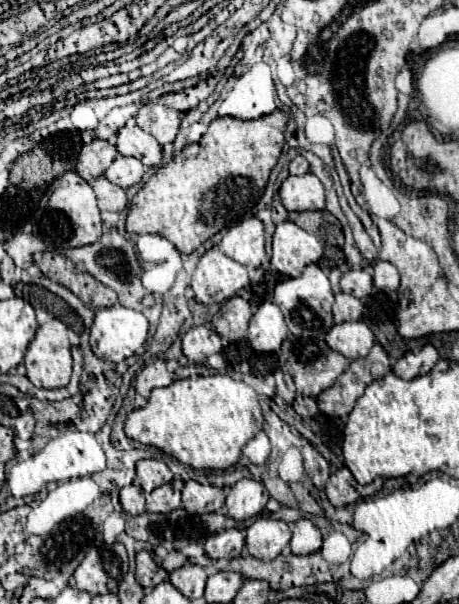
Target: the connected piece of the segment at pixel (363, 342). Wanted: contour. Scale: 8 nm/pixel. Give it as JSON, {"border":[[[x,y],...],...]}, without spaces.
{"border":[[[349,321],[341,325],[333,325],[325,335],[327,345],[333,351],[339,351],[347,359],[365,357],[375,345],[375,335],[363,321]]]}

